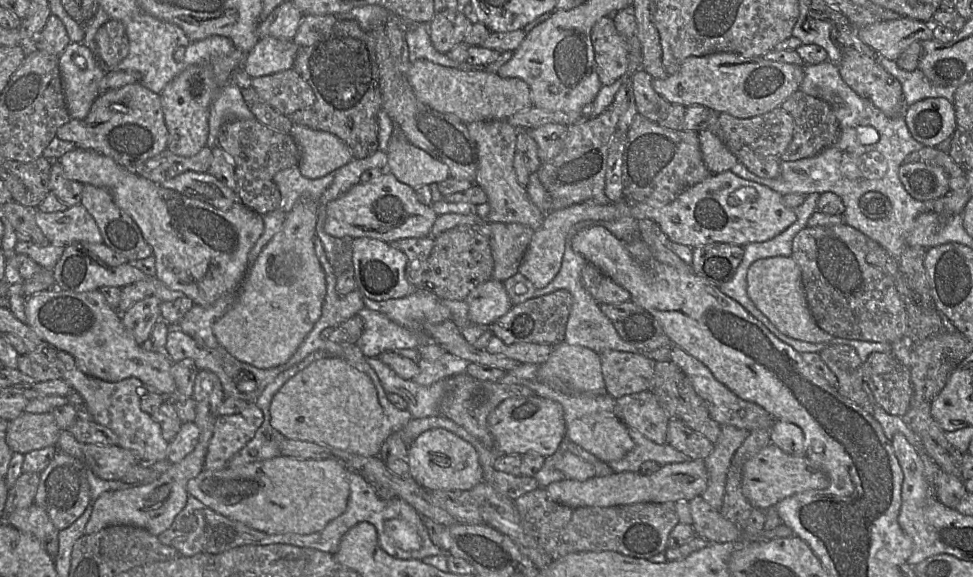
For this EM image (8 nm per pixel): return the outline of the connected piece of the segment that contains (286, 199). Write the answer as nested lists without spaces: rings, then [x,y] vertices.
[[[298,166],[279,171],[273,177],[273,181],[281,194],[281,209],[288,214],[300,197],[319,201],[321,195],[333,182],[334,176],[335,173],[331,172],[321,178],[305,178]]]

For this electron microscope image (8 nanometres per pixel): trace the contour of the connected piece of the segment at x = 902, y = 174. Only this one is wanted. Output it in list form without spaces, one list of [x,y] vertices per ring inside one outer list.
[[[923,162],[902,163],[898,177],[905,190],[920,201],[940,198],[950,191],[950,177],[938,166]]]

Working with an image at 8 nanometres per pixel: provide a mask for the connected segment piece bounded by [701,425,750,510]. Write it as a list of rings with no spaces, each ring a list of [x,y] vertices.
[[[721,426],[719,439],[714,444],[712,453],[703,460],[708,483],[701,497],[716,510],[720,510],[723,504],[725,483],[733,456],[749,434],[749,431],[734,426]]]

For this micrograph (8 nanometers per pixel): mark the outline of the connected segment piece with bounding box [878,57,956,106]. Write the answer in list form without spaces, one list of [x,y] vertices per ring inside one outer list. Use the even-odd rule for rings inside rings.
[[[878,57],[878,61],[886,71],[901,83],[904,101],[907,106],[933,97],[944,97],[954,105],[956,87],[935,85],[918,68],[913,71],[903,70],[897,65],[896,61],[885,57]]]

